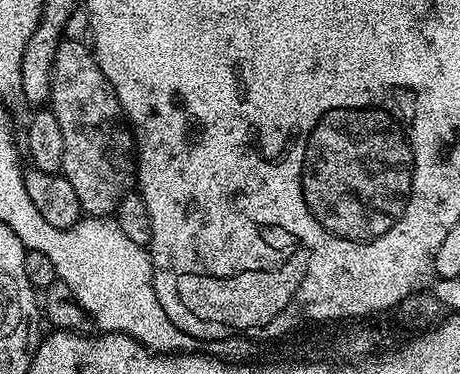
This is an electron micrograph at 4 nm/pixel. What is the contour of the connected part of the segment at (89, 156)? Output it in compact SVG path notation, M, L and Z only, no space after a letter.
M61 39L52 71L52 89L48 95L54 118L62 129L62 166L60 172L74 186L81 213L111 217L118 202L136 184L138 149L134 133L122 106L98 66L96 54L80 40Z

